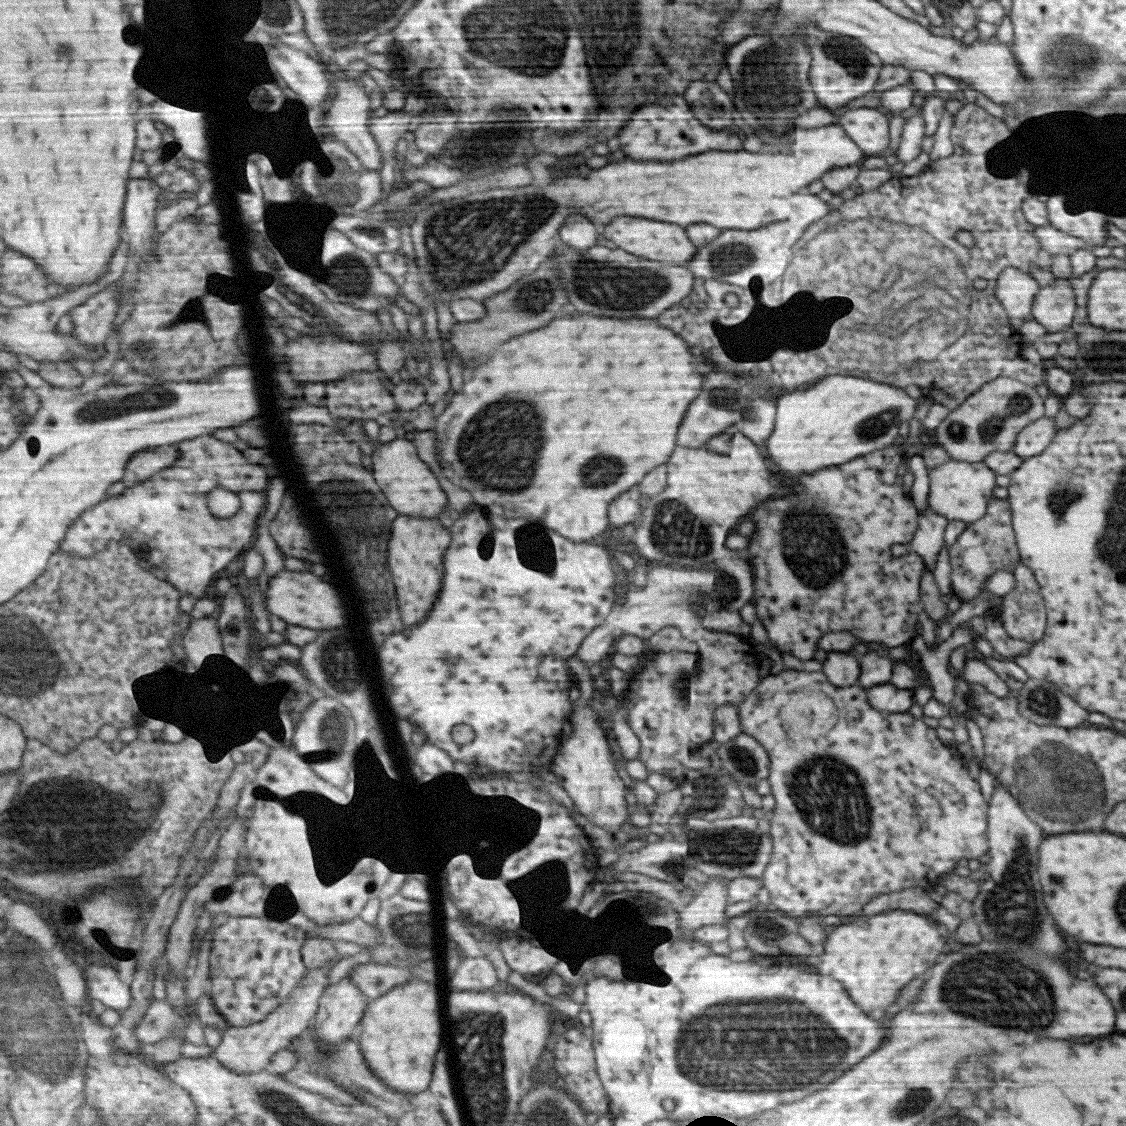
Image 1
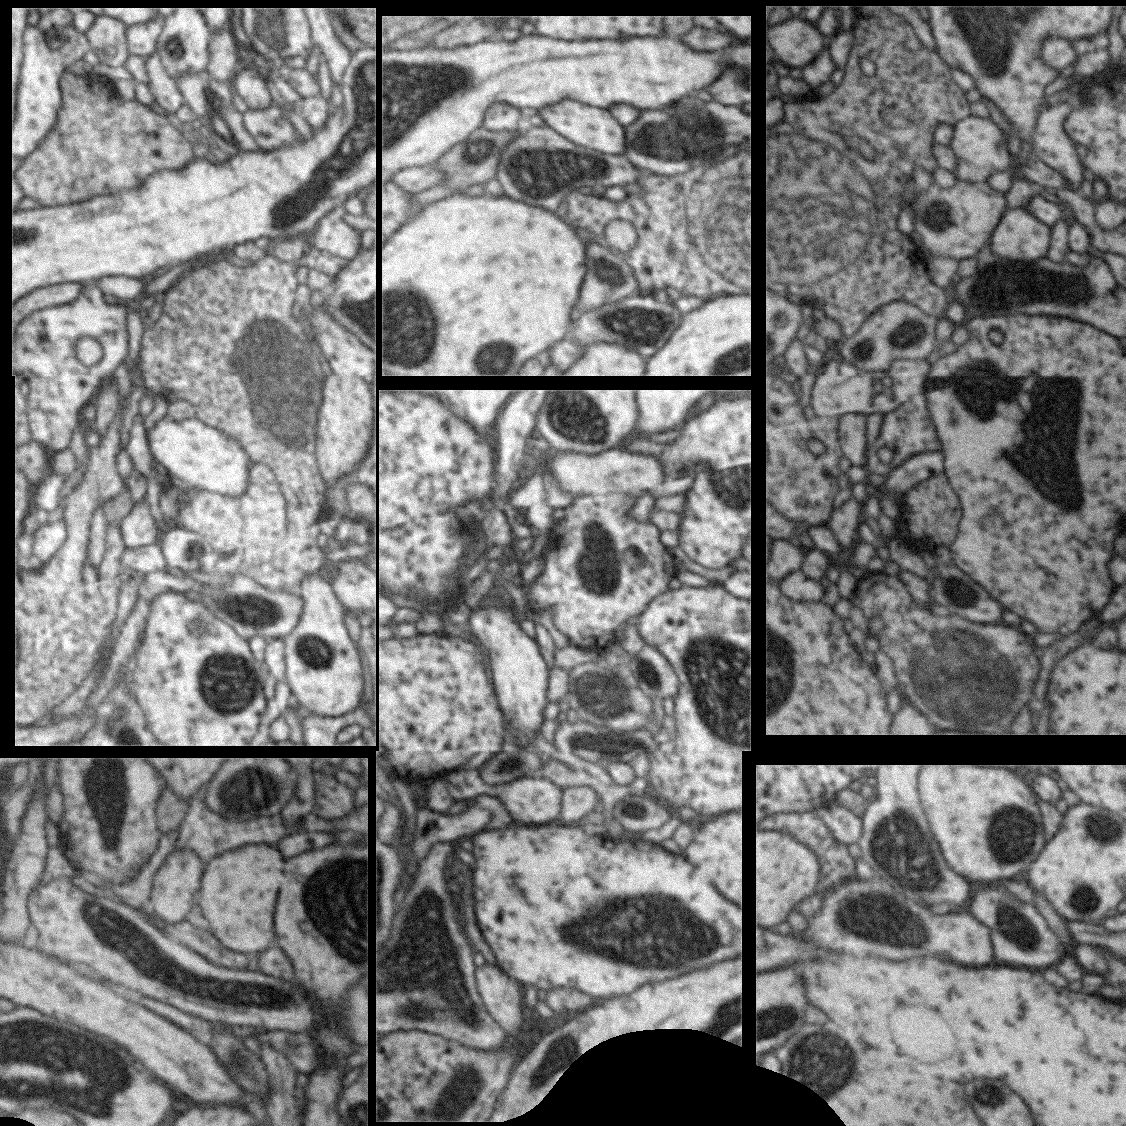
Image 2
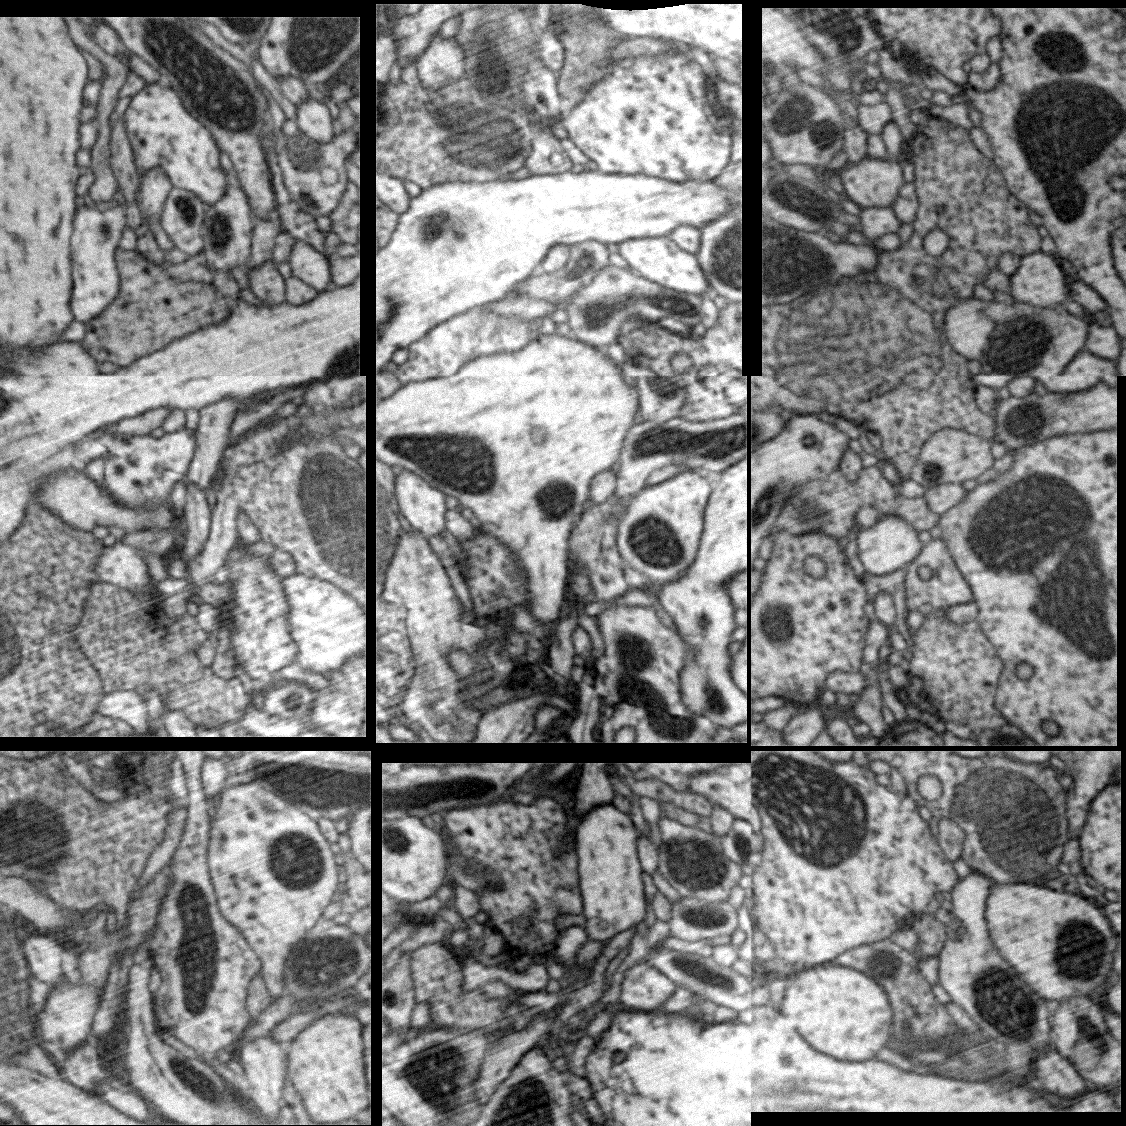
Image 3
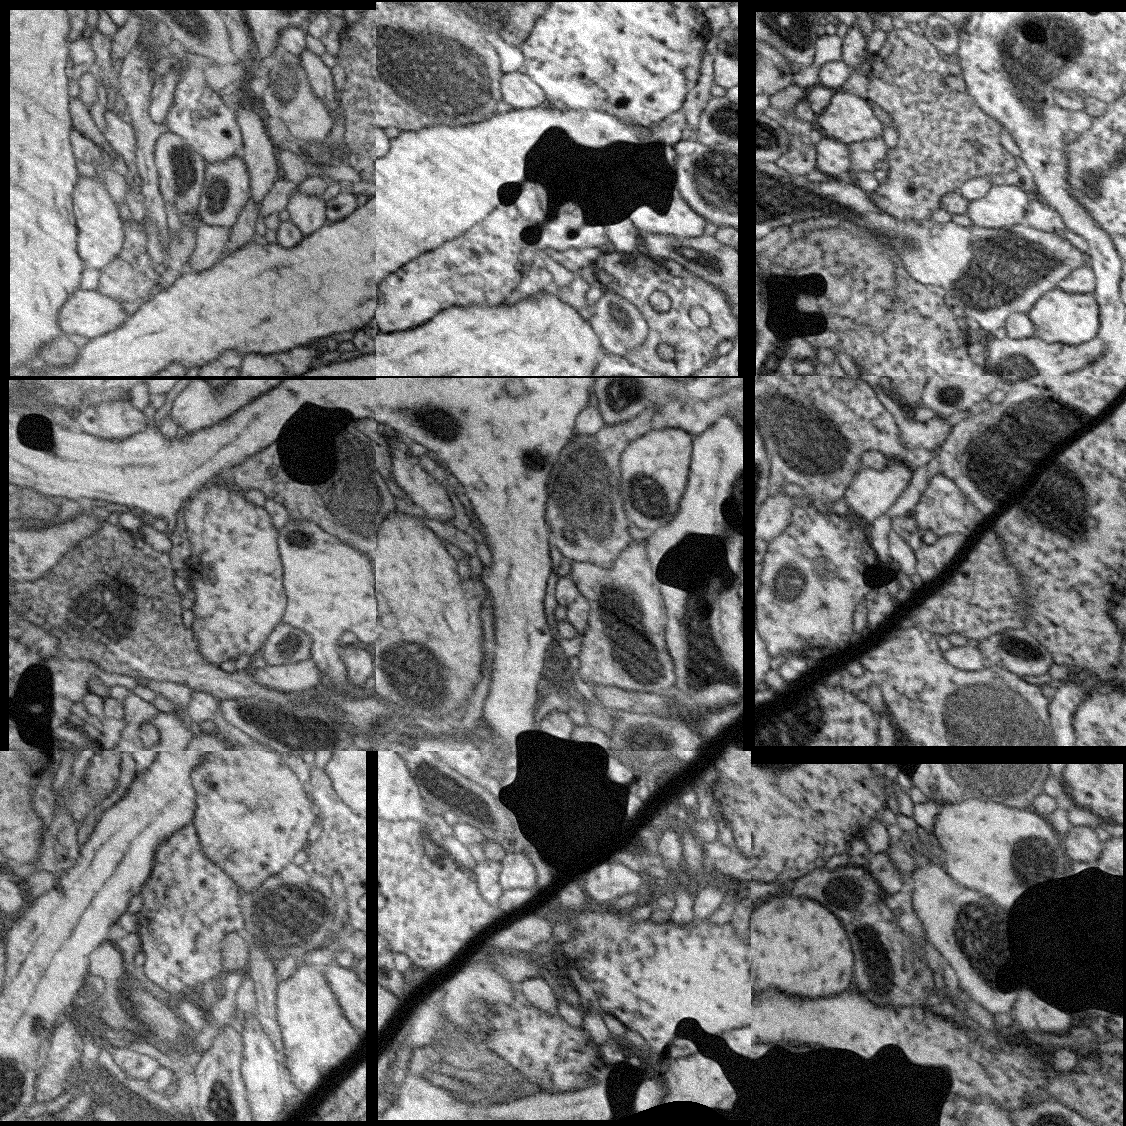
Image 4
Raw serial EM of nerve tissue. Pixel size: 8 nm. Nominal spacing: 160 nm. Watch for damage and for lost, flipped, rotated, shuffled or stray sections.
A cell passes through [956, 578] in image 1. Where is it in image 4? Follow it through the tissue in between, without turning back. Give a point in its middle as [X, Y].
[941, 508]

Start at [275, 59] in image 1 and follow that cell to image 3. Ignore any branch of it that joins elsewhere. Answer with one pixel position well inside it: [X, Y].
[313, 118]

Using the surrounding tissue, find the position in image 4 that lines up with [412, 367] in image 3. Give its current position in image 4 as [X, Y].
[389, 307]

